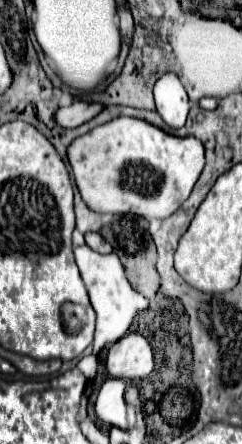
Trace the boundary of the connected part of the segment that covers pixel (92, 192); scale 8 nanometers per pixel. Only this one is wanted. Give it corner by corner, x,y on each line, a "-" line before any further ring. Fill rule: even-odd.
129,116
113,118
75,138
67,148
67,160
83,202
99,214
137,214
147,220
169,218
189,198
205,166
205,146
195,136
171,136
161,128

